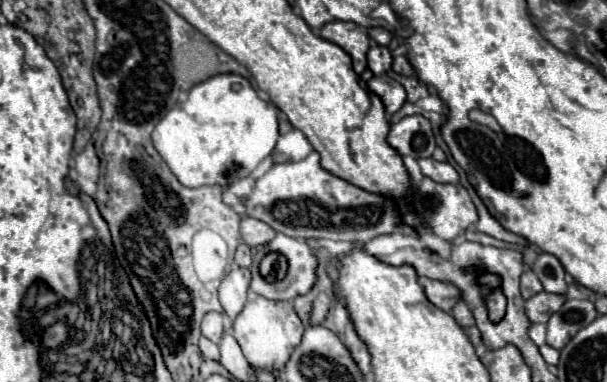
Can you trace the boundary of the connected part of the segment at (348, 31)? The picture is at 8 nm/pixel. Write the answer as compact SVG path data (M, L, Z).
M329 22L321 28L321 38L337 44L343 48L351 60L353 70L361 74L367 68L367 50L369 50L369 36L365 30L353 22Z

